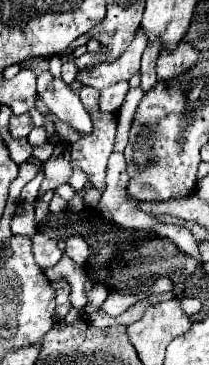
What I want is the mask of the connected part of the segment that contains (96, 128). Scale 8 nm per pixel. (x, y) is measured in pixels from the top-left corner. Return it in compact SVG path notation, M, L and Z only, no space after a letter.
M83 87L79 97L93 121L93 131L71 145L71 165L75 169L83 169L91 185L103 191L107 161L113 153L117 117L115 113L99 111L99 91Z

